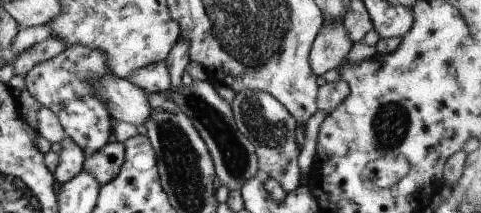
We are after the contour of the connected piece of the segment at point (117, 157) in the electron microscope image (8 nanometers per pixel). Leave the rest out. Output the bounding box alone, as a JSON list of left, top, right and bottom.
[82,140,124,186]

